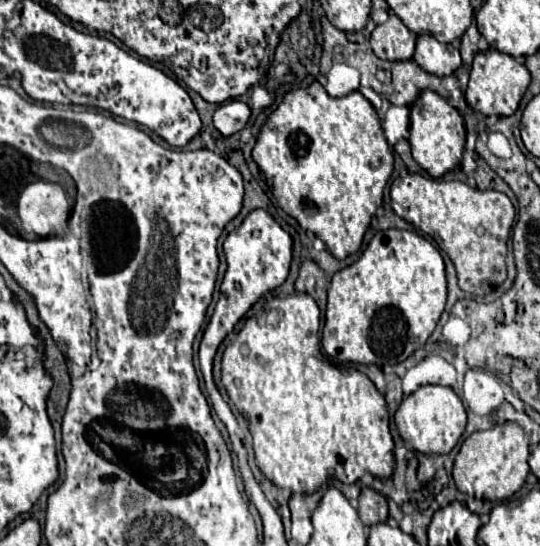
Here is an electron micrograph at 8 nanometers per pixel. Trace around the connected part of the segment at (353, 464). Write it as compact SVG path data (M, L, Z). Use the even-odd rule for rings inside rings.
M293 293L293 295L287 295L287 297L273 297L273 299L265 301L261 311L257 311L253 317L249 317L245 321L243 329L237 333L237 337L223 351L221 381L223 381L225 391L229 393L229 399L235 403L237 411L247 421L247 427L253 435L253 451L255 451L257 465L263 471L263 475L267 479L271 479L277 487L291 489L291 491L297 491L297 493L313 493L323 483L327 483L327 479L331 479L331 477L339 479L343 483L349 483L349 485L355 483L357 479L361 479L363 473L371 473L373 477L387 479L387 477L391 477L391 473L395 469L395 457L393 457L393 439L391 439L391 433L389 433L389 413L387 413L385 399L377 391L375 383L365 373L361 373L357 369L341 371L339 367L331 365L329 359L321 353L321 341L319 341L317 331L319 331L319 307L313 301L313 297L309 297L307 293Z

